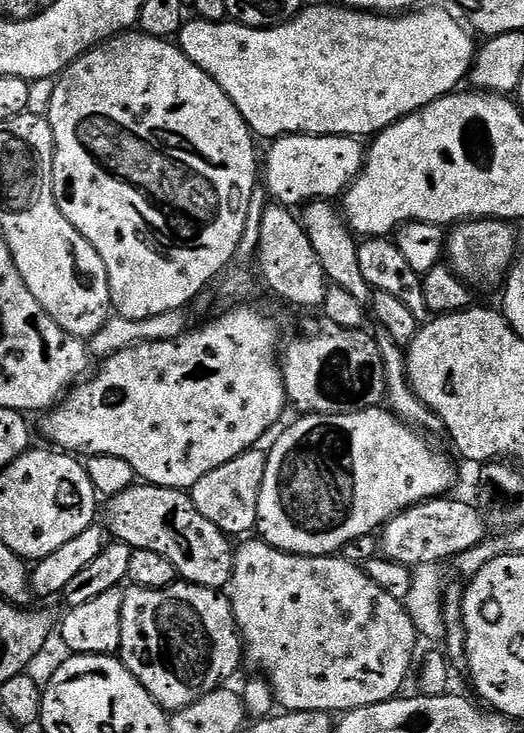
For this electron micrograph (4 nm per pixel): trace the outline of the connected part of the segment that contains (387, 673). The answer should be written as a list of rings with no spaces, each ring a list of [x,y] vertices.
[[[248,538],[241,544],[244,545],[241,548],[239,545],[234,552],[230,599],[236,624],[240,627],[240,639],[244,642],[244,660],[265,672],[261,673],[271,684],[276,703],[284,712],[343,714],[358,706],[374,706],[378,702],[386,702],[401,691],[399,688],[403,686],[404,679],[412,668],[412,655],[415,654],[416,643],[418,643],[414,622],[410,622],[410,614],[401,601],[390,598],[390,594],[386,594],[386,590],[382,590],[378,582],[371,580],[361,565],[350,563],[344,559],[343,555],[295,556],[293,552],[278,550],[259,538]]]

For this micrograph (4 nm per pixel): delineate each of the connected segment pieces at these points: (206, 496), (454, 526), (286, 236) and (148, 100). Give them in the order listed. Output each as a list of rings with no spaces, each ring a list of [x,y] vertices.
[[[255,447],[238,454],[238,458],[230,458],[226,466],[210,470],[206,478],[198,478],[198,482],[190,489],[198,514],[202,514],[206,522],[214,522],[214,526],[218,526],[218,530],[222,530],[229,538],[244,538],[255,533],[258,522],[258,498],[262,494],[262,478],[266,478],[267,461],[267,451]]]
[[[437,498],[421,500],[390,518],[384,524],[380,537],[380,551],[387,558],[413,569],[423,564],[443,565],[444,560],[459,558],[466,550],[474,550],[489,535],[488,523],[475,503],[464,500]]]
[[[269,203],[261,216],[260,272],[266,283],[272,287],[276,296],[281,296],[288,304],[297,304],[300,308],[319,309],[323,305],[330,287],[328,275],[322,270],[322,262],[318,262],[318,254],[314,254],[314,246],[310,246],[310,238],[306,234],[303,223],[298,219],[291,207]]]
[[[139,30],[122,32],[102,44],[97,44],[79,56],[69,68],[60,73],[54,86],[54,98],[50,98],[47,120],[54,134],[54,158],[52,159],[52,189],[58,202],[58,210],[66,214],[66,222],[98,250],[98,258],[106,266],[108,285],[112,295],[115,315],[127,320],[145,320],[170,310],[184,310],[188,303],[227,266],[233,263],[238,242],[246,230],[246,210],[250,210],[250,194],[258,187],[258,156],[254,133],[242,118],[238,106],[171,39],[154,38]]]

